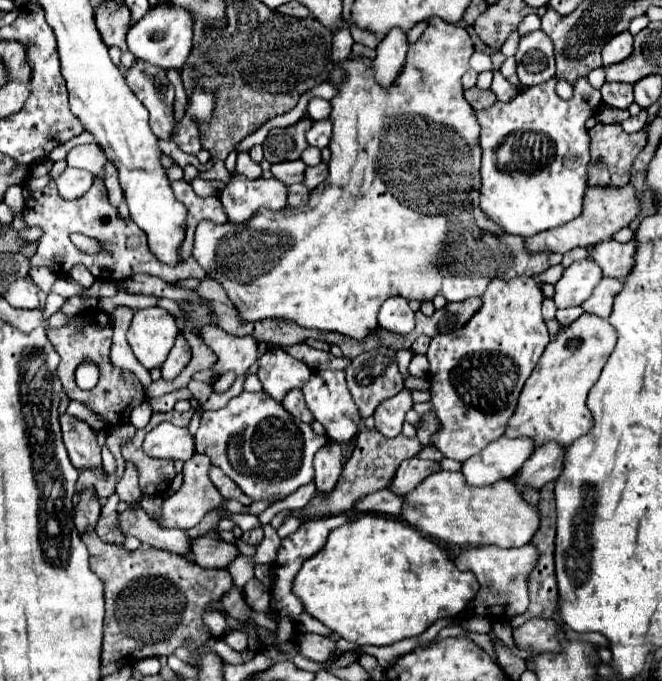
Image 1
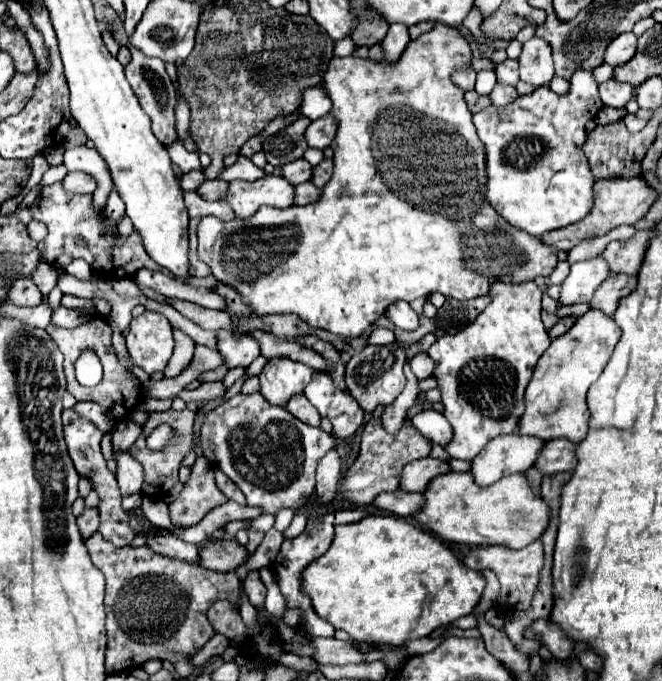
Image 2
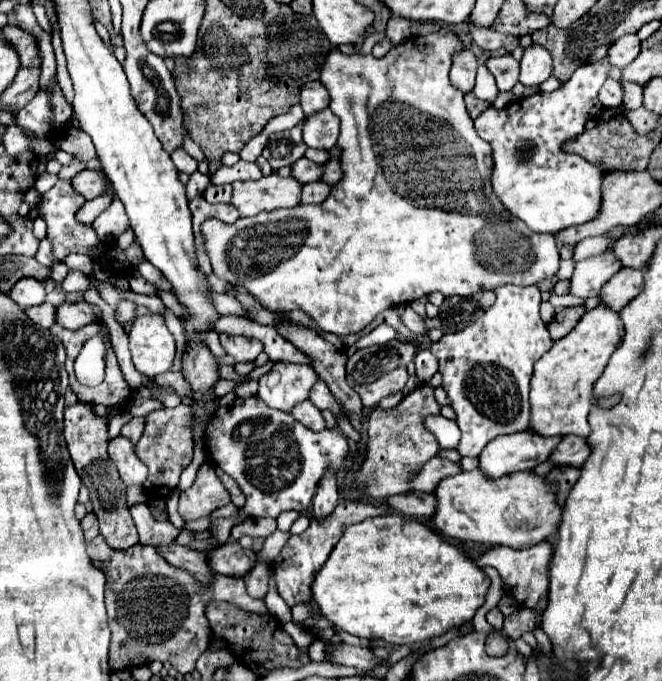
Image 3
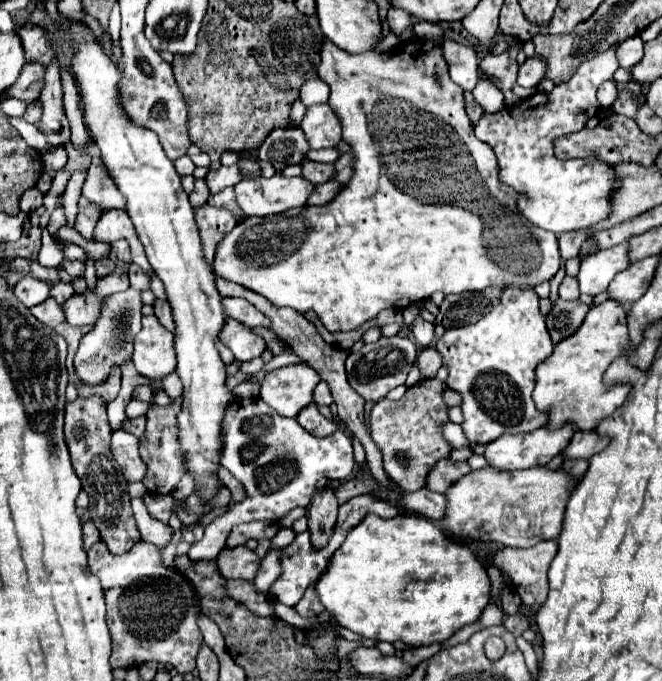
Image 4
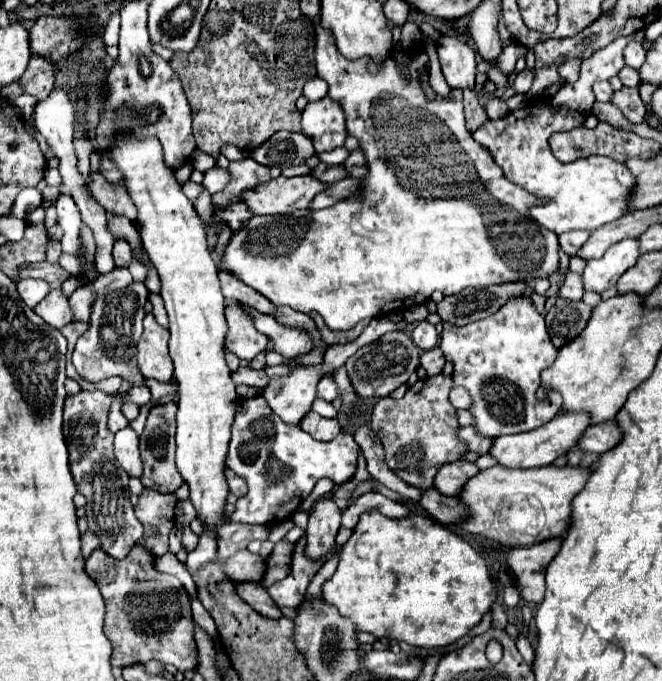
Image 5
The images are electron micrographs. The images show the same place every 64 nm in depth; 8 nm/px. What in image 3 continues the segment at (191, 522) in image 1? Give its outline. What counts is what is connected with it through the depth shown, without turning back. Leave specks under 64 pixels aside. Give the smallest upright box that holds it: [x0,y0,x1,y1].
[178,462,230,522]

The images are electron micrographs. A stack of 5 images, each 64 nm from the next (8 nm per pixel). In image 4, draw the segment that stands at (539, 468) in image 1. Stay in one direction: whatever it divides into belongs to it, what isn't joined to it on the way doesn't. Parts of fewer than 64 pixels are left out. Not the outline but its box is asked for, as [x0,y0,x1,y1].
[562,430,608,458]

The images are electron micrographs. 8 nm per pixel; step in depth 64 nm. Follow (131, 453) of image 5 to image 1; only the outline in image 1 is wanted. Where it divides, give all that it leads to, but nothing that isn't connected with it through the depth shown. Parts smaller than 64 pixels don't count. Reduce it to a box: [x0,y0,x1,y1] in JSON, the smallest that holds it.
[116,462,142,506]

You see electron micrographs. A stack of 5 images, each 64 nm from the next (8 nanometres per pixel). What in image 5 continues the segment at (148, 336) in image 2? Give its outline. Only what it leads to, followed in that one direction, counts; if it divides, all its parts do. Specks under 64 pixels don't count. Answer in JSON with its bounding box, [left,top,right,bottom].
[138,314,172,382]

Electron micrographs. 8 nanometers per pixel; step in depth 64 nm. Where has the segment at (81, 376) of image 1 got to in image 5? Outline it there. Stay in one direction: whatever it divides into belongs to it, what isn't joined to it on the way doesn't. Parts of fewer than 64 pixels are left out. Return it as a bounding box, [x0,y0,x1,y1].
[72,282,148,386]

